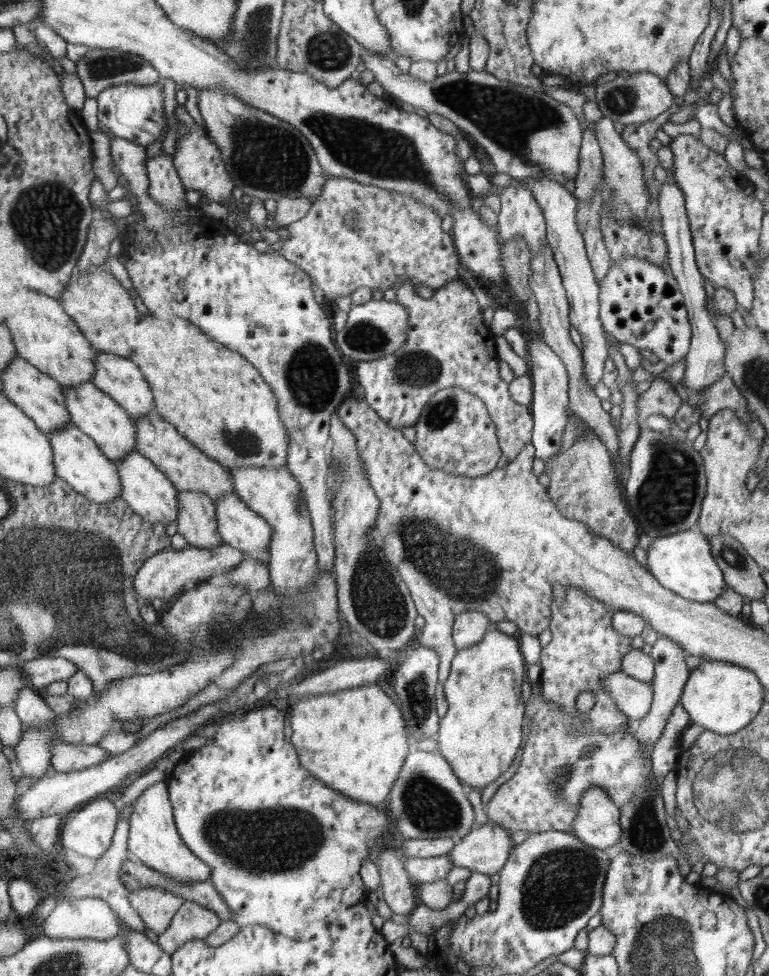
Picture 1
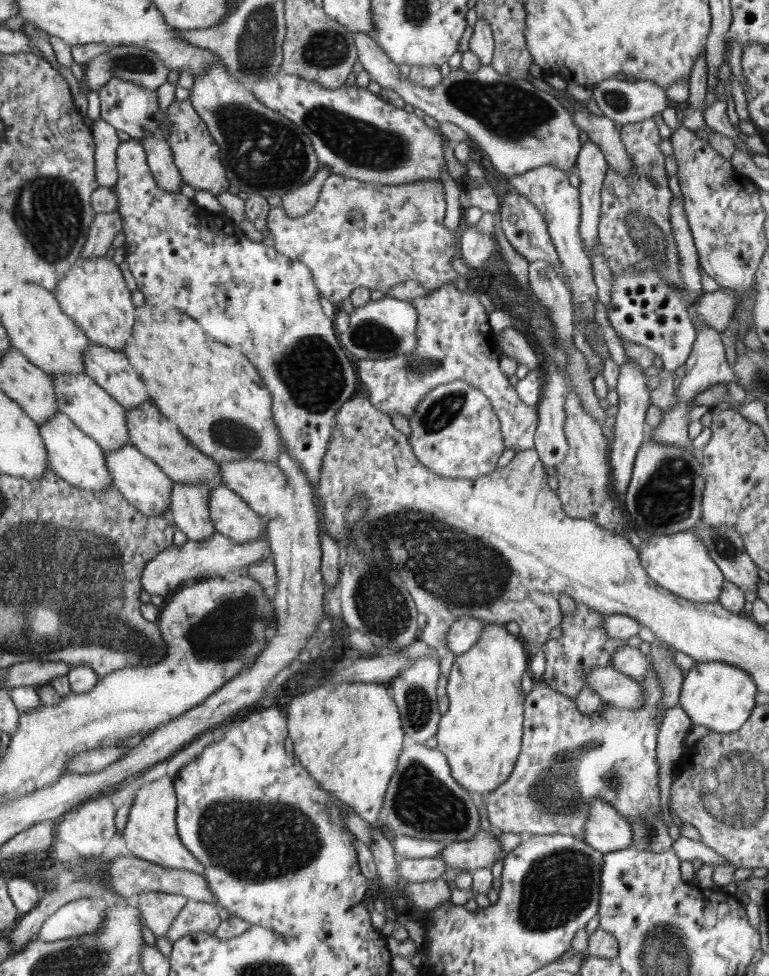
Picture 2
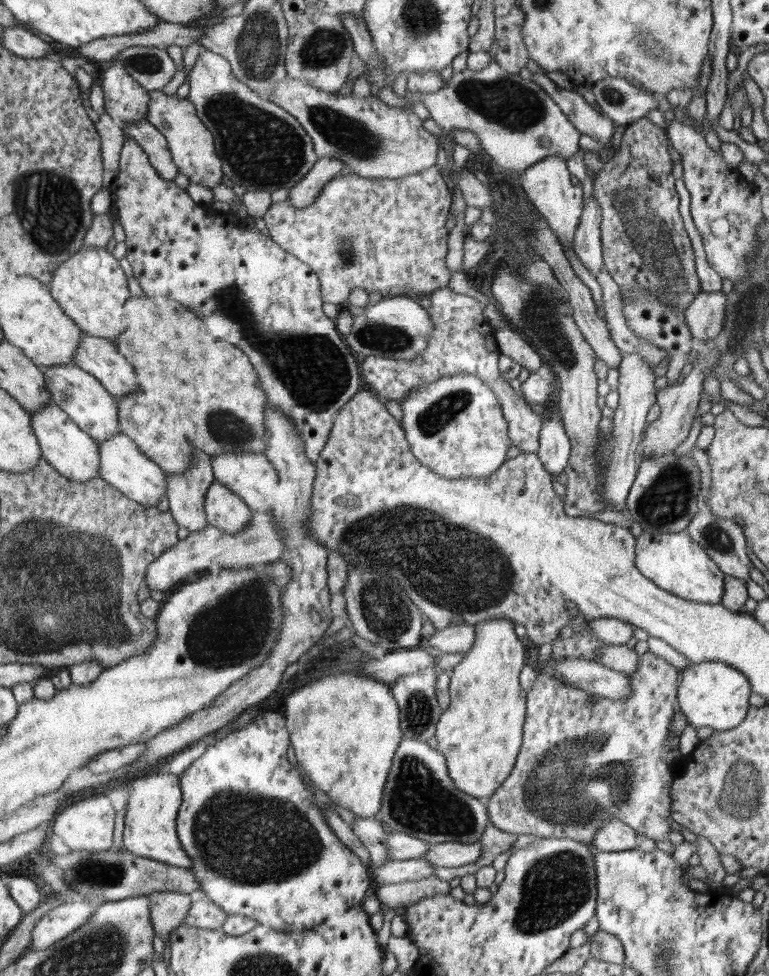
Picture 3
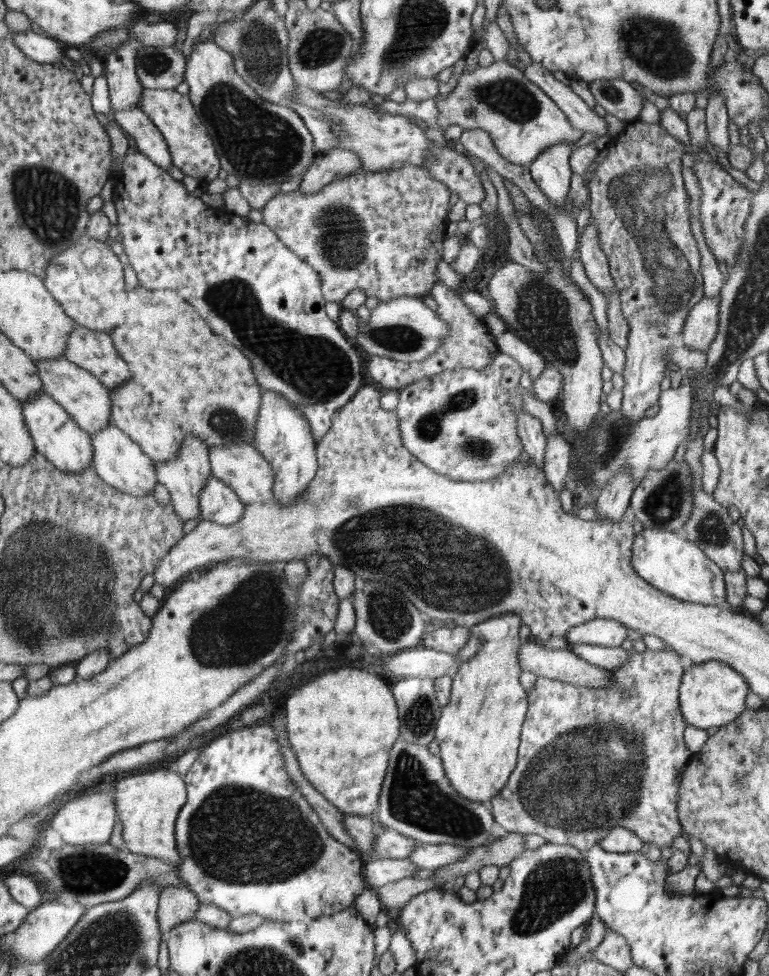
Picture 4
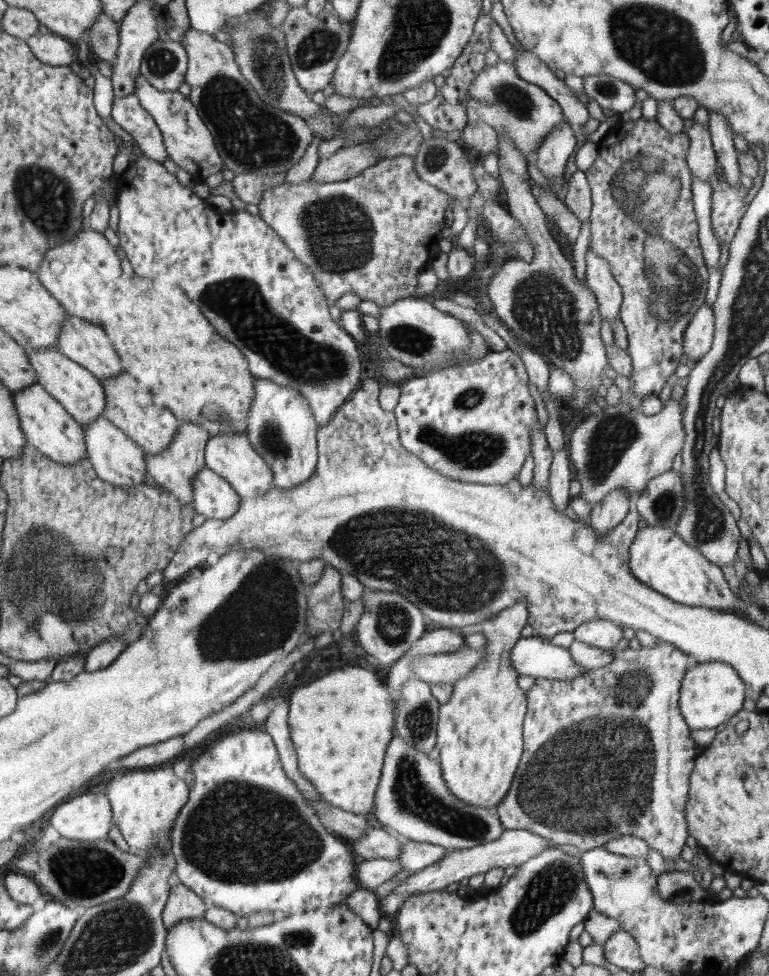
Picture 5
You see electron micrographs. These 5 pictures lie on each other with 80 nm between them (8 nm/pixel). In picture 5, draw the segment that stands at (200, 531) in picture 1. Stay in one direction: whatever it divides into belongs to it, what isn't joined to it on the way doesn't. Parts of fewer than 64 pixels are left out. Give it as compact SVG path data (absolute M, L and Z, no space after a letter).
M184 421L169 447L155 455L148 455L146 469L154 477L159 486L173 492L183 505L193 504L193 478L205 466L205 448L208 446L210 434L206 427L194 421Z

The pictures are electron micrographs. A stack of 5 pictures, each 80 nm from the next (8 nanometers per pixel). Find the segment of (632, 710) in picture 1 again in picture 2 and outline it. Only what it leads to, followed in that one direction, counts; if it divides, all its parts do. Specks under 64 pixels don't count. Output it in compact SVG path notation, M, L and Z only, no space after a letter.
M612 666L591 668L585 674L585 684L612 706L628 710L643 707L641 684Z

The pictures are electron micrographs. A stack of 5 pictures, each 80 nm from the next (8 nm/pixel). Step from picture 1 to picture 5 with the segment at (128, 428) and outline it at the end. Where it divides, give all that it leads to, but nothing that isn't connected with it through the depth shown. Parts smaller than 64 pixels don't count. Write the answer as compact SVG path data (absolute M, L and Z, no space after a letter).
M44 347L34 349L28 353L29 363L37 373L40 383L52 396L64 405L72 416L81 424L82 428L93 423L100 415L104 415L106 397L105 387L100 378L80 363L70 360L58 347Z

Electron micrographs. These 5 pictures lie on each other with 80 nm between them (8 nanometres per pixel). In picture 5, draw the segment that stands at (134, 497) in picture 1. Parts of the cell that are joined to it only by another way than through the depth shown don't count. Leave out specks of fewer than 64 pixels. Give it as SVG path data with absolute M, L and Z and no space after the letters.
M100 415L93 423L88 423L84 431L87 456L92 468L102 480L128 491L144 483L145 474L148 472L146 469L148 454L123 429L118 428L105 415Z

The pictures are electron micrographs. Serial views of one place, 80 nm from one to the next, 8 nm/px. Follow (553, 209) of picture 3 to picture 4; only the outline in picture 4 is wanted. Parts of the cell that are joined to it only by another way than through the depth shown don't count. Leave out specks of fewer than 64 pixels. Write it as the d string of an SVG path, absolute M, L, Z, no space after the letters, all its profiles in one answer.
M568 141L549 146L528 166L530 176L540 190L543 190L561 213L567 215L574 215L567 200L573 174L570 155L574 148L574 143Z

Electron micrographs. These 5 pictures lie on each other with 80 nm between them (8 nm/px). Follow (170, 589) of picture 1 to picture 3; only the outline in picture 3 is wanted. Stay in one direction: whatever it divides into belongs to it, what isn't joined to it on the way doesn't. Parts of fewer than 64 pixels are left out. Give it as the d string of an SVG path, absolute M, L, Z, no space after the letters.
M272 512L254 513L250 524L236 534L230 534L215 526L208 525L204 530L190 534L185 540L180 541L169 551L154 560L153 564L146 572L146 591L161 591L163 594L167 590L180 584L182 580L191 581L195 577L213 574L226 569L240 569L257 564L268 564L286 556L286 546L278 534L278 528L274 524Z

